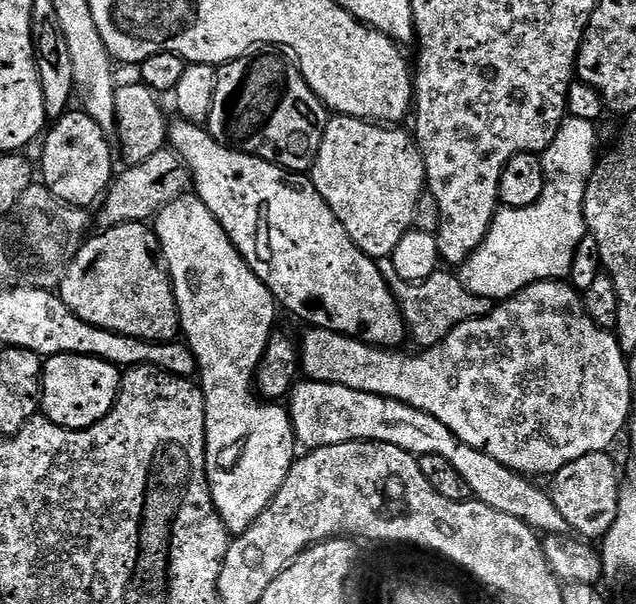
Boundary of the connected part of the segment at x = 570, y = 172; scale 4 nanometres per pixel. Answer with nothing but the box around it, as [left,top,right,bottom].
[459,117,598,303]

